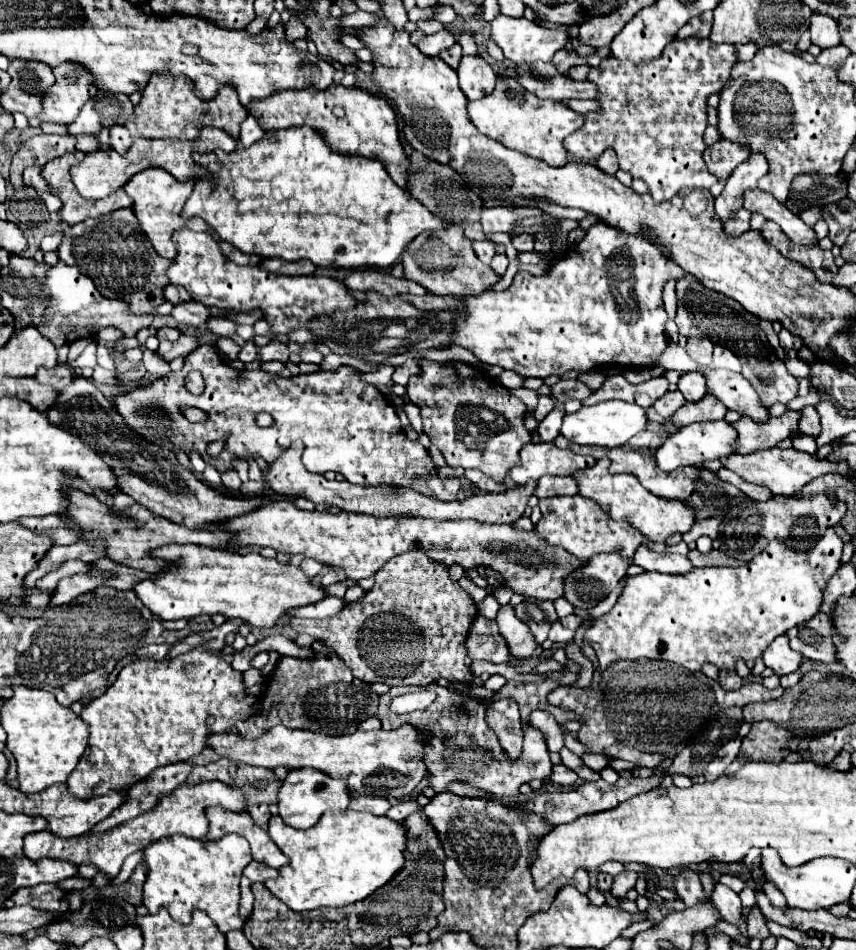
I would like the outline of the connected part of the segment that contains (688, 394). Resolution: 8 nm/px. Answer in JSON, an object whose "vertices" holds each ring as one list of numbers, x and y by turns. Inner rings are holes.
{"vertices":[[689,373,679,379,679,391,685,395,687,401,701,401,707,393,705,377,701,373]]}

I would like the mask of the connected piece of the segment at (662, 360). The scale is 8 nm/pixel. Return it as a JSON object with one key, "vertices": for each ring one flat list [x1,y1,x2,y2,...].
{"vertices":[[671,343,667,351,659,357,659,365,665,369,683,369,683,371,693,371,693,359,687,357,687,351,679,347,677,343]]}

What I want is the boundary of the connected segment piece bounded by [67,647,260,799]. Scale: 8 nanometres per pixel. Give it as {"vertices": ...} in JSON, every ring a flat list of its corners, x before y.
{"vertices":[[197,647,169,661,153,661,153,659,133,661,121,669,117,681,99,699,93,699,83,709,81,717,89,723,91,731,89,749,85,751,75,771,69,775,67,785,81,799,101,797,111,789,117,791,127,789,149,777,151,771,157,767,187,761,193,755,201,753,207,747,209,735,231,731,235,727,235,721,247,720,251,715,258,713,260,710,257,703,259,703,258,697,245,693,243,673,227,665,227,661,217,651]]}

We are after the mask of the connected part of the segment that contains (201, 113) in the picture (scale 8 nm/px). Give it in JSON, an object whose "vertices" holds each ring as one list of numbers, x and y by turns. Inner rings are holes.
{"vertices":[[164,69,155,73,147,87,143,89,141,101,135,105,133,117,123,125,111,127,111,147,119,153,125,153,131,147,131,137,143,137,143,139,197,139,199,129,205,125,217,127,225,133,229,133,233,139,239,139,239,125,247,117,247,109,239,103,237,91,231,85,221,85,217,95,211,101,199,99,195,95,193,85,186,79,182,79,179,70]]}

